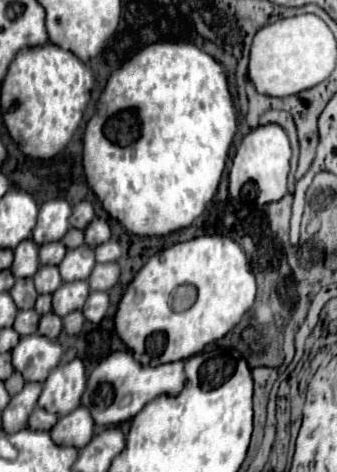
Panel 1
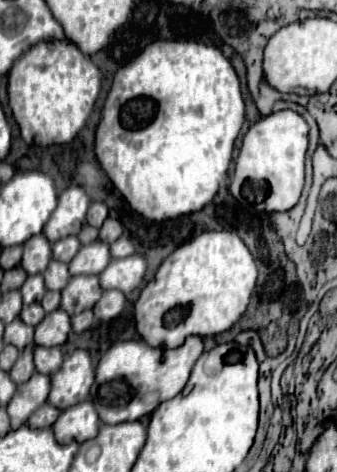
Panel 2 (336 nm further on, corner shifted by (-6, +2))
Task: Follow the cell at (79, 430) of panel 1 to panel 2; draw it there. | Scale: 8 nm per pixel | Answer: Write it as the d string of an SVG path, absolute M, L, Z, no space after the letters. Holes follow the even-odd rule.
M83 401L79 405L73 405L71 409L65 409L55 421L53 431L55 431L55 439L61 445L71 441L83 443L97 435L99 415L95 413L95 407L91 405L91 401Z

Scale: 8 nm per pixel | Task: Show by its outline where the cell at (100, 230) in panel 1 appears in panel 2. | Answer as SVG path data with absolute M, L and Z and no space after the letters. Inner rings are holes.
M107 217L105 223L103 223L103 227L99 229L99 241L107 241L107 245L109 245L109 243L113 243L115 239L119 239L121 233L123 233L121 223L119 223L117 219Z

